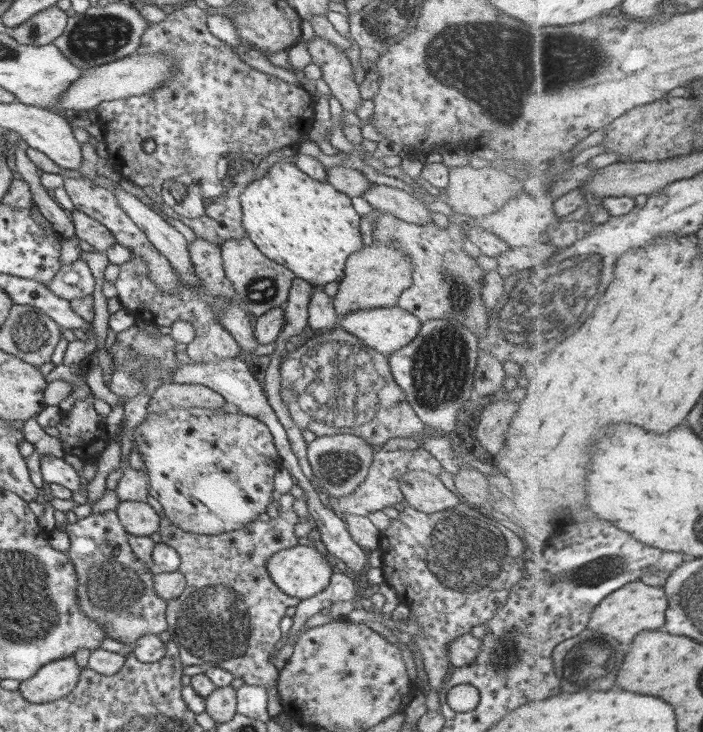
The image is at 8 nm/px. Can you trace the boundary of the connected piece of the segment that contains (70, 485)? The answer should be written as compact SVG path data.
M51 454L39 456L39 469L45 483L59 484L71 493L81 490L84 485L84 480L71 465Z

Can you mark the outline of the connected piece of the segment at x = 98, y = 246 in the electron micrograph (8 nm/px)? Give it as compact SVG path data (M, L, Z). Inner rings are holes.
M75 209L69 212L69 217L72 221L74 236L93 246L95 251L103 253L114 243L111 232L97 220Z

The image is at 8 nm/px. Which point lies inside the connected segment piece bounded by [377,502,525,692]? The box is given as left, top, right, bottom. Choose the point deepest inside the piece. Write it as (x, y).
(459, 548)

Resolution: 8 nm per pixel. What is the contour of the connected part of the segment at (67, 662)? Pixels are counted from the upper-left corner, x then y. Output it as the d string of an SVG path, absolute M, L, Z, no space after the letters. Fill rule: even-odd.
M73 657L61 658L44 664L28 679L19 681L18 692L31 704L43 704L65 696L79 678L81 668Z

